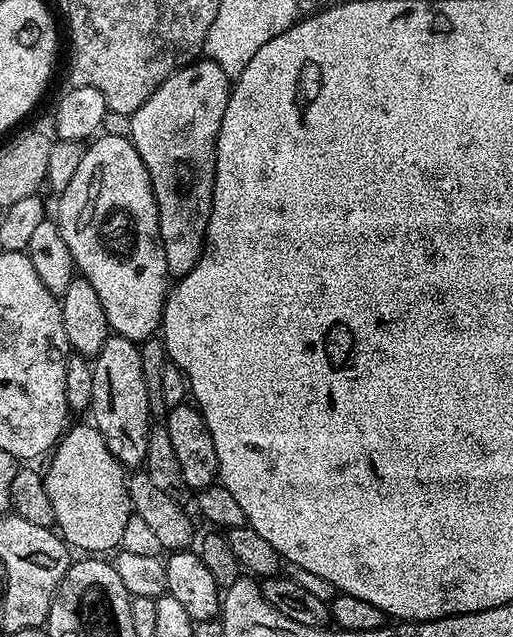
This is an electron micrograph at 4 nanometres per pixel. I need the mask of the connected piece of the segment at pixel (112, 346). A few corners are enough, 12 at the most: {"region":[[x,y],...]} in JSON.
{"region":[[108,336],[89,417],[124,467],[147,459],[153,414],[139,345]]}

